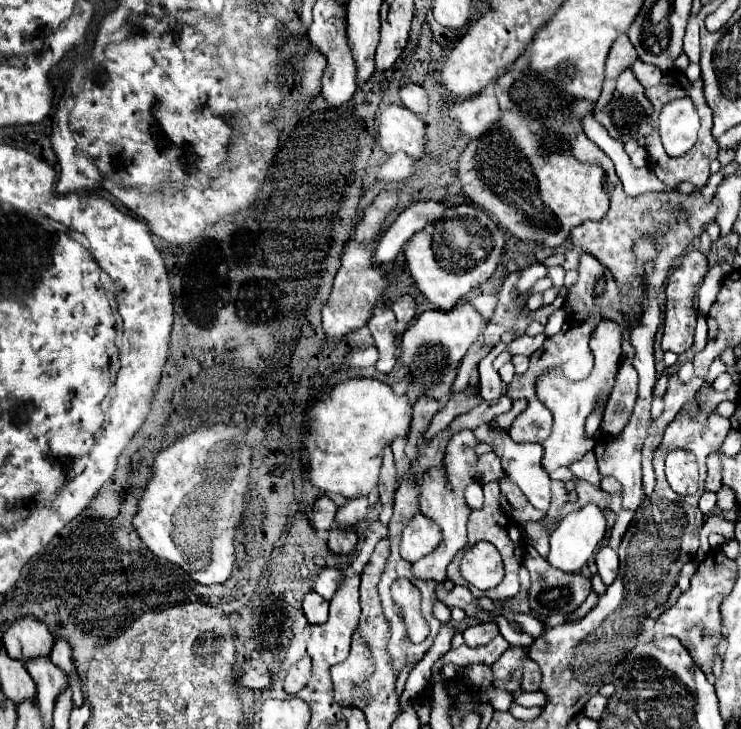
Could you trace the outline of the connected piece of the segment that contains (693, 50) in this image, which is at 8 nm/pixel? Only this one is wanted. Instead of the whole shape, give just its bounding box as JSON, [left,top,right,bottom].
[685,16,699,62]

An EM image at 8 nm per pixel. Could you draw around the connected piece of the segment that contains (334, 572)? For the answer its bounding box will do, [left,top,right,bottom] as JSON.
[315,568,343,600]

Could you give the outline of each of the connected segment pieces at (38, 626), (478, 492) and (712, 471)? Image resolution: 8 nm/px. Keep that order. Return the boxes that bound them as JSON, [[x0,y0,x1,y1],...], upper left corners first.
[[3,616,55,662],[465,480,483,508],[705,454,721,492]]

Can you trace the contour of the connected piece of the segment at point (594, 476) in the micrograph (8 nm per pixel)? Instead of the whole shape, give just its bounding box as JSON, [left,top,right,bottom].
[569,452,601,487]

